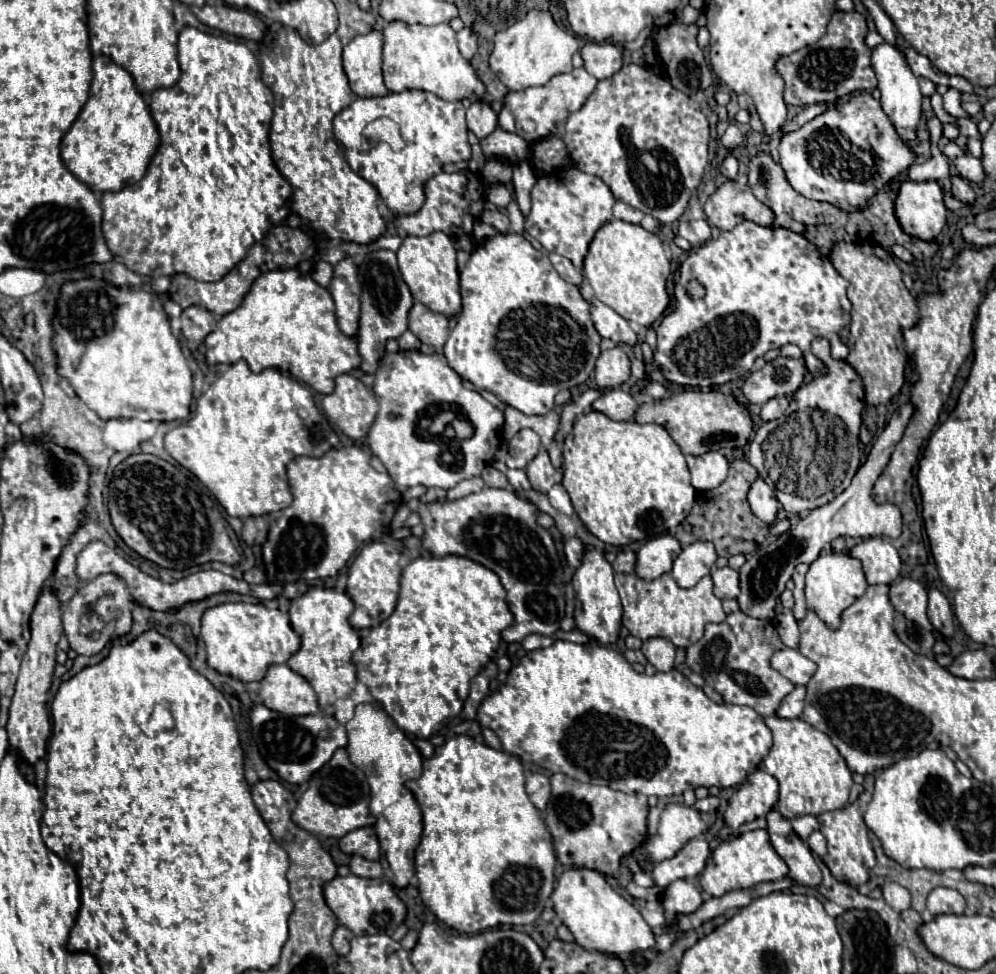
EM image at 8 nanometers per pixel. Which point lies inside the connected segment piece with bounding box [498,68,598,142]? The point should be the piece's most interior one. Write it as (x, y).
(534, 113)

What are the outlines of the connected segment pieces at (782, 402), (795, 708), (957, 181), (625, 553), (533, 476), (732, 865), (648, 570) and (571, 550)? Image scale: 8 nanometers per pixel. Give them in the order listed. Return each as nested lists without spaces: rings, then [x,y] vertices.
[[[778,396],[778,398],[772,398],[770,402],[766,402],[762,406],[762,412],[760,412],[760,418],[764,422],[768,420],[774,420],[774,418],[780,418],[788,408],[788,398],[786,396]]]
[[[796,686],[780,704],[776,716],[780,718],[800,718],[802,710],[804,710],[804,698],[806,698],[806,686]]]
[[[958,174],[952,176],[950,180],[952,180],[952,194],[954,194],[954,198],[958,198],[958,200],[962,200],[966,204],[972,204],[974,198],[976,198],[976,194],[970,188],[970,184],[962,176],[958,176]]]
[[[622,550],[616,556],[616,562],[612,564],[616,572],[624,572],[624,574],[632,574],[636,570],[636,554],[632,550]]]
[[[540,452],[528,466],[526,466],[528,480],[536,492],[546,494],[554,484],[562,482],[562,474],[550,464],[550,458],[546,452]]]
[[[752,830],[744,832],[734,840],[722,842],[710,856],[702,878],[700,886],[708,896],[720,898],[732,890],[742,890],[742,888],[754,888],[760,882],[770,882],[770,880],[782,880],[788,874],[786,862],[776,854],[776,850],[770,846],[768,832],[766,830]]]
[[[666,534],[654,540],[648,540],[642,544],[642,548],[636,552],[638,554],[638,570],[636,574],[644,580],[654,580],[666,572],[672,572],[674,560],[682,552],[680,542]]]
[[[570,538],[566,540],[564,544],[564,554],[566,554],[566,560],[568,560],[568,566],[570,568],[578,568],[580,566],[580,560],[582,560],[582,542],[578,538]]]

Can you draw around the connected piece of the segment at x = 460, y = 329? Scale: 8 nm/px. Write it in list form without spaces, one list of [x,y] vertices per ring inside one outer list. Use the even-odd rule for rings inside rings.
[[[498,234],[490,240],[484,240],[478,244],[478,248],[472,252],[466,268],[462,270],[460,274],[460,290],[462,290],[462,318],[458,320],[456,328],[450,332],[450,338],[448,342],[444,344],[444,356],[450,364],[450,368],[460,374],[462,378],[470,380],[476,388],[480,390],[488,390],[492,394],[496,394],[504,404],[520,410],[522,414],[528,414],[528,416],[544,416],[548,414],[552,408],[554,408],[554,396],[562,390],[562,388],[574,388],[574,386],[580,386],[584,384],[590,374],[594,372],[594,366],[596,366],[596,360],[600,356],[600,334],[596,332],[594,324],[590,322],[590,308],[586,304],[586,300],[582,298],[578,286],[562,280],[558,276],[558,272],[550,266],[550,260],[548,256],[544,256],[540,250],[536,250],[524,236],[518,236],[518,234]]]

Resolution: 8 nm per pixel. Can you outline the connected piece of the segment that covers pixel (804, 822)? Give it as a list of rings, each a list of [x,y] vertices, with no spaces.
[[[798,816],[792,818],[792,828],[802,840],[806,840],[814,830],[818,830],[818,820],[814,816]]]

